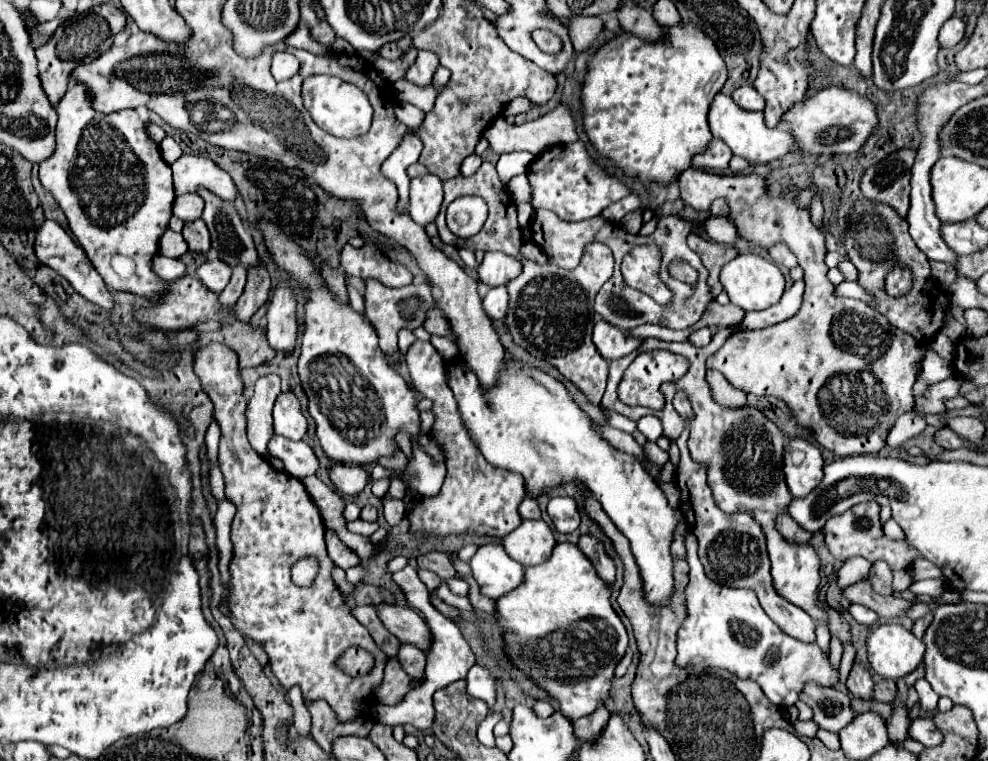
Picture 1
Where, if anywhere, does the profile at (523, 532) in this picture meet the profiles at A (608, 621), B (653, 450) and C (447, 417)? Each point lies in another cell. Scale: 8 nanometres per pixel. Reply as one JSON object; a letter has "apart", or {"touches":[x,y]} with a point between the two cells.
{"A":{"touches":[546,559]},"B":"apart","C":{"touches":[513,530]}}

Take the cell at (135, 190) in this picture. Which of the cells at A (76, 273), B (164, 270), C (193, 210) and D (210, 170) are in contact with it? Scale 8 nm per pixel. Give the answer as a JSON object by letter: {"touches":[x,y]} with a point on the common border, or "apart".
{"A":{"touches":[91,263]},"B":{"touches":[157,273]},"C":{"touches":[172,205]},"D":{"touches":[172,181]}}

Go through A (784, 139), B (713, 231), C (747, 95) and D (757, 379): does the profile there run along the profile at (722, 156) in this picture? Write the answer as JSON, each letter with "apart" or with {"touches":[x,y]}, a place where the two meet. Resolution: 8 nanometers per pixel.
{"A":{"touches":[725,143]},"B":"apart","C":"apart","D":{"touches":[707,170]}}

